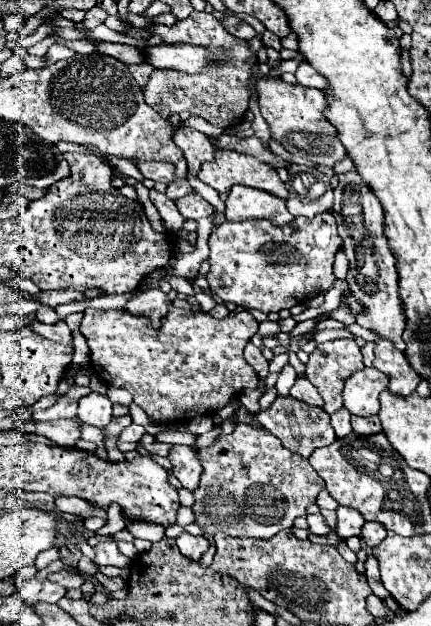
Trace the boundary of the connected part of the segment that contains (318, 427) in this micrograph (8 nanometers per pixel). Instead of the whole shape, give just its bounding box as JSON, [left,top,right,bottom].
[250,397,337,459]

